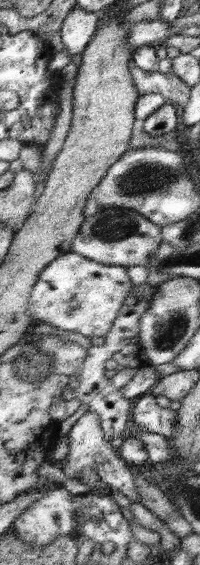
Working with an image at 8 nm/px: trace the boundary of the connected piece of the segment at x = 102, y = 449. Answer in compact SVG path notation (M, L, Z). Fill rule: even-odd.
M87 411L75 423L66 439L69 442L69 453L61 463L61 468L66 477L73 478L79 471L85 470L85 467L91 467L91 470L95 469L99 474L99 477L107 485L108 489L120 492L129 500L140 501L131 465L119 455L117 449L111 446L111 442L105 439L103 431L100 429L98 416L94 412Z

